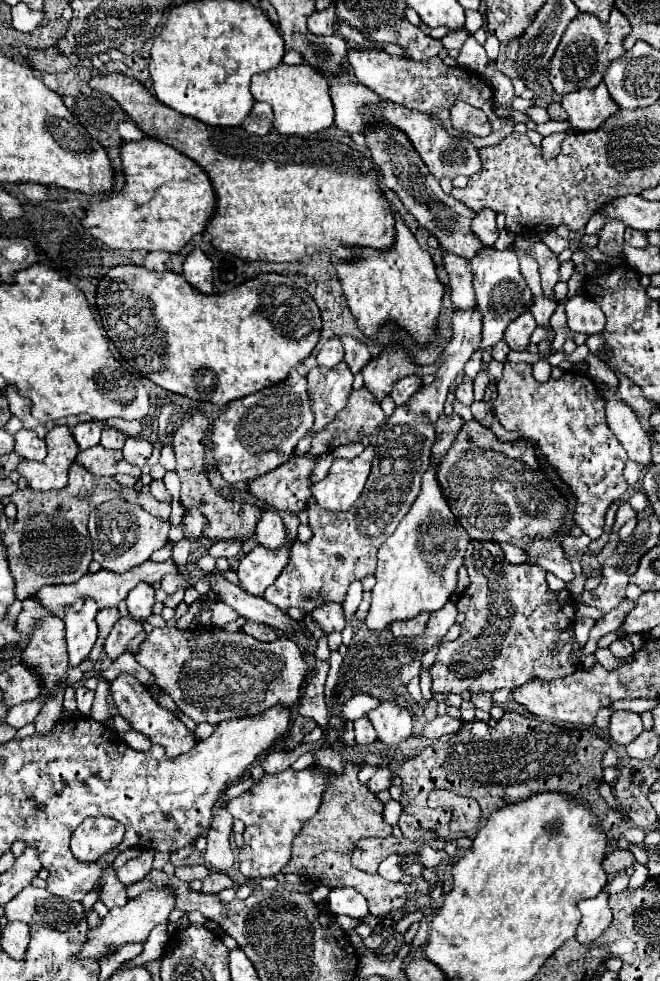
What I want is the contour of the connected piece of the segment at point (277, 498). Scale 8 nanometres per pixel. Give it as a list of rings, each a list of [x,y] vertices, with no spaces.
[[[309,452],[293,454],[283,466],[263,474],[263,478],[255,478],[255,482],[249,484],[249,492],[275,510],[297,514],[307,508],[311,498],[311,472],[317,460],[319,458],[311,458]]]

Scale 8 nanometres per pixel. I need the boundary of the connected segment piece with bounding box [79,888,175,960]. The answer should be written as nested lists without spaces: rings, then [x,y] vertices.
[[[159,888],[151,892],[143,892],[137,898],[131,898],[125,906],[121,908],[111,908],[109,914],[103,918],[101,926],[95,930],[89,930],[87,934],[87,944],[79,952],[83,958],[93,958],[99,960],[103,954],[107,954],[111,948],[125,944],[125,942],[145,942],[149,936],[149,930],[157,924],[169,924],[169,914],[175,908],[175,892],[173,888]]]

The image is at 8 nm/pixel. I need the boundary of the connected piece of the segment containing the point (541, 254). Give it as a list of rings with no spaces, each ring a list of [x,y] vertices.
[[[537,242],[529,250],[525,250],[527,254],[531,254],[537,262],[539,262],[539,270],[541,270],[541,282],[543,282],[543,296],[557,302],[553,296],[553,286],[559,280],[559,260],[557,256],[543,244]]]

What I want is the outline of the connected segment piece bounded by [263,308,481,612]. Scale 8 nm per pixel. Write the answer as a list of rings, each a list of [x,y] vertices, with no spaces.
[[[477,308],[467,312],[455,312],[453,336],[439,354],[439,368],[435,380],[429,386],[419,388],[403,406],[395,408],[393,416],[379,428],[373,468],[365,484],[367,490],[359,496],[355,506],[347,512],[331,514],[319,504],[311,502],[307,508],[309,526],[313,538],[309,542],[295,542],[291,548],[291,560],[279,574],[275,584],[263,594],[263,598],[279,609],[287,612],[289,608],[301,608],[305,612],[315,610],[325,602],[343,602],[347,588],[355,580],[363,580],[375,570],[377,550],[385,538],[389,538],[403,514],[411,508],[421,488],[421,476],[429,468],[431,446],[435,438],[435,422],[443,412],[443,404],[451,382],[463,370],[465,362],[471,358],[481,344],[481,314]]]

